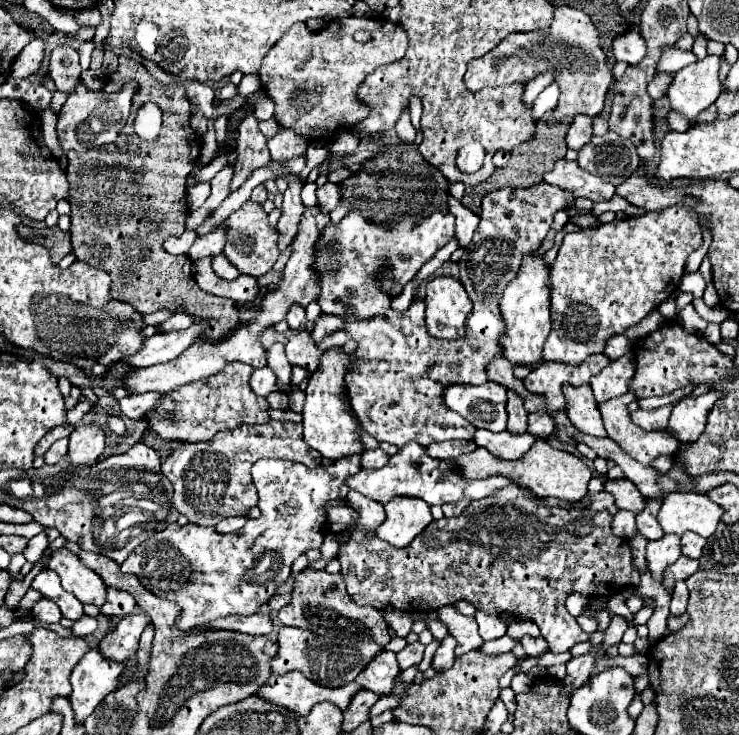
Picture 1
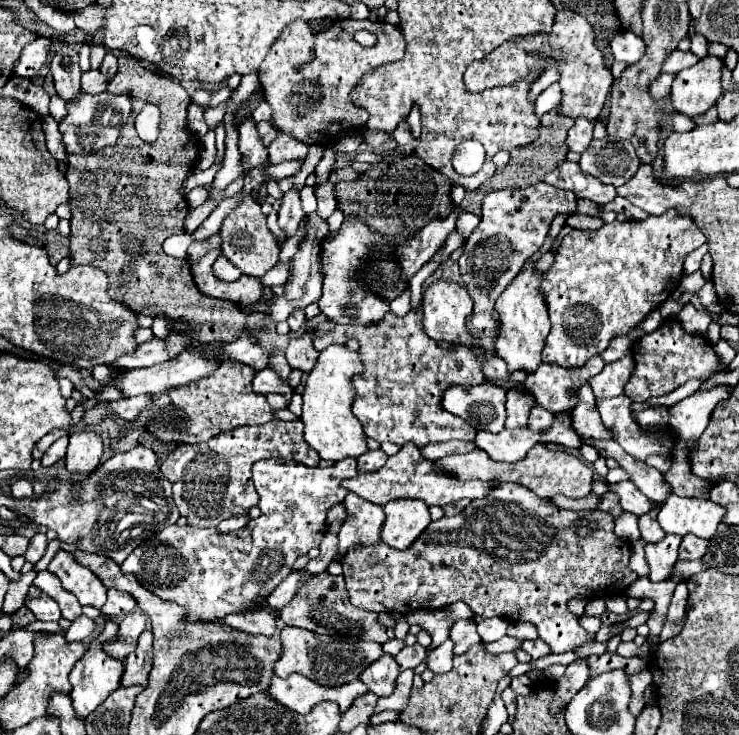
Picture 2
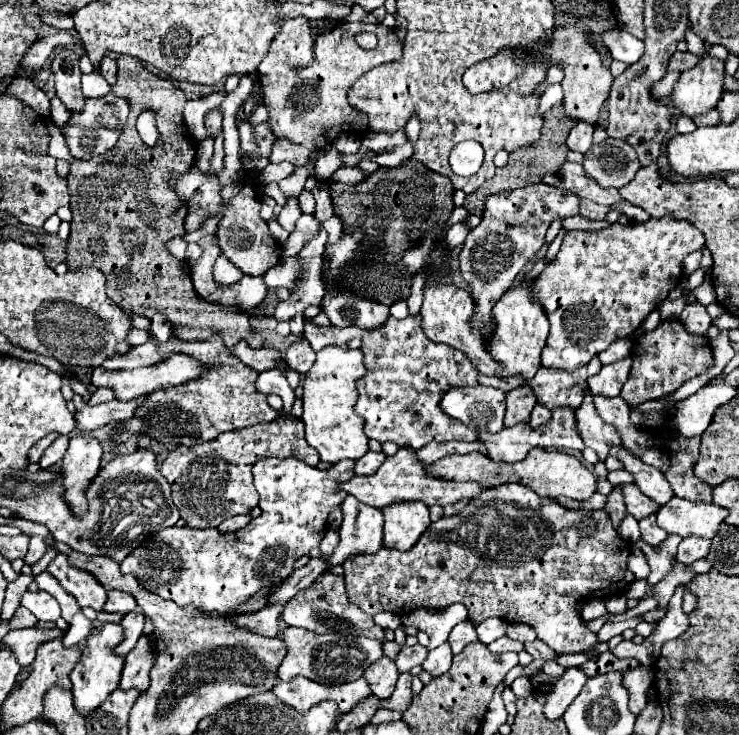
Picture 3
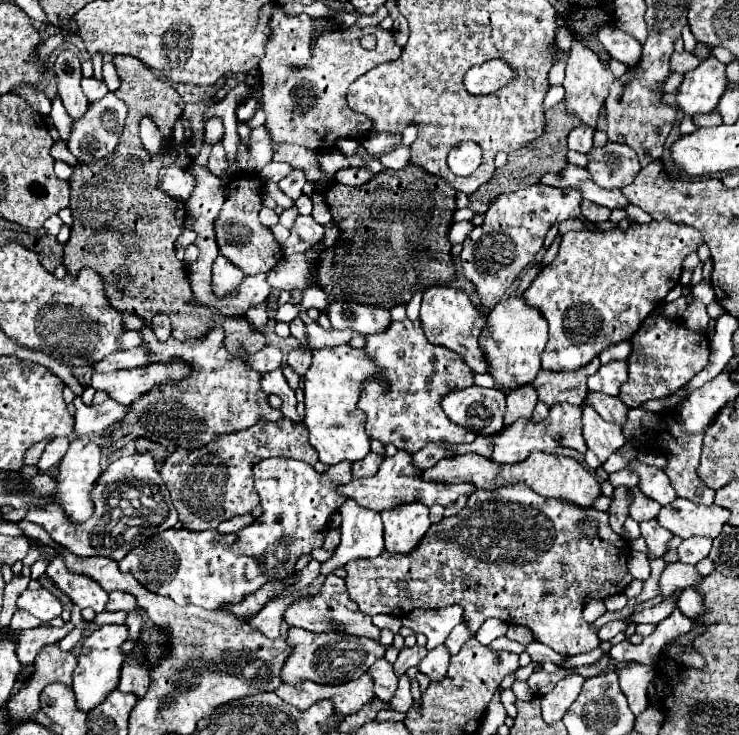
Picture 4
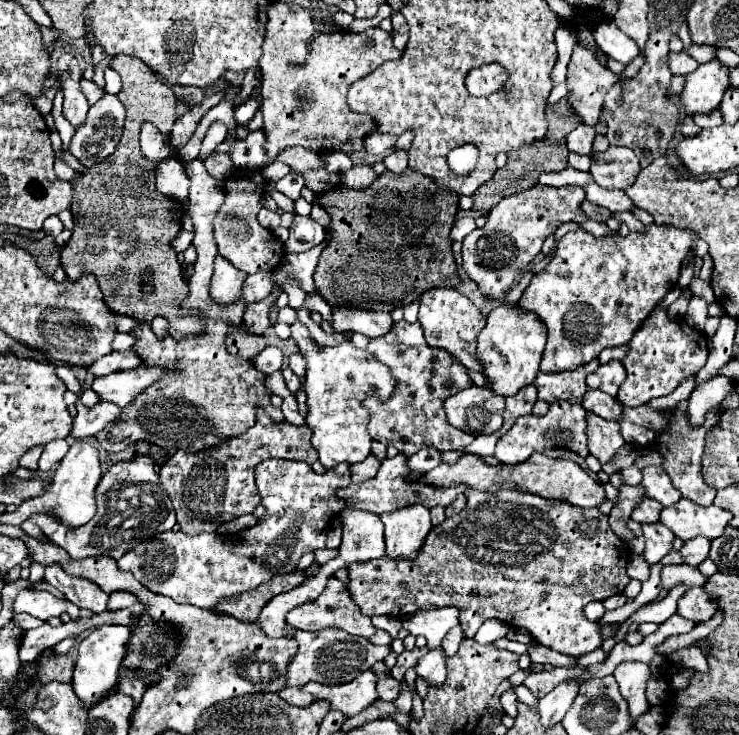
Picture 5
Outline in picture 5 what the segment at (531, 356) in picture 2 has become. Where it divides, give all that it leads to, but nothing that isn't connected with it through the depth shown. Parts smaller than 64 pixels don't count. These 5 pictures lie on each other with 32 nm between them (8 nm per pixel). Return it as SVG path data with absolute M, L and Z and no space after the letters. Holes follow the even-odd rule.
M500 304L498 308L494 308L488 316L488 324L484 326L484 330L478 336L478 348L476 348L476 358L480 360L480 368L482 374L488 378L488 388L504 398L514 396L520 388L528 386L534 382L534 378L538 376L538 366L540 366L540 356L546 344L546 326L540 324L540 320L536 316L532 316L530 312L522 312L518 306L504 306Z

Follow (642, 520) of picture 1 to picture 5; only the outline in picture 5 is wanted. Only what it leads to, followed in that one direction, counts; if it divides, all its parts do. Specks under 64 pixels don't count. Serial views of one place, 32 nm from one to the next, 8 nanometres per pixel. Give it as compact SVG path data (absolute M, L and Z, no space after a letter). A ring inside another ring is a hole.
M644 524L642 528L644 528L644 540L646 540L642 556L648 566L658 564L672 550L672 542L676 536L662 524Z

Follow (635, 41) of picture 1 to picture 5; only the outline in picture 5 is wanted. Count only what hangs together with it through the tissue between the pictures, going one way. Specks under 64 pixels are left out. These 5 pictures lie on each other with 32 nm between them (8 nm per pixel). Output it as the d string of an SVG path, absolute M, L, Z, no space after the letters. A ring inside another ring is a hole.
M602 20L592 30L592 34L594 34L596 44L600 44L600 50L622 64L628 64L640 54L636 42L628 38L622 30L618 30L618 26L612 20Z

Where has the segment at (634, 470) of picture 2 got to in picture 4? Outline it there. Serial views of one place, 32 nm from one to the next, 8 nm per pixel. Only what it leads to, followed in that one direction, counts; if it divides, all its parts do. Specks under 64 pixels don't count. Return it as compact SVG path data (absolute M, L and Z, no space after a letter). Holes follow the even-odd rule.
M636 460L630 464L630 468L640 474L640 484L638 486L648 498L660 502L662 506L666 506L668 502L678 498L676 490L672 488L672 484L670 484L670 480L668 480L668 476L662 468L644 466L644 464L638 464Z

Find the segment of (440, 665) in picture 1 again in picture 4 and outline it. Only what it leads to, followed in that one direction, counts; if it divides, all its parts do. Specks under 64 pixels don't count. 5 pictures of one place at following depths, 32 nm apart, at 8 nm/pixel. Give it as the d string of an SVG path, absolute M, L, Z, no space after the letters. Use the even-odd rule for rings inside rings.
M438 646L434 650L430 650L418 664L418 672L426 674L432 682L440 682L446 676L448 670L448 660L450 654L446 650L446 646Z

